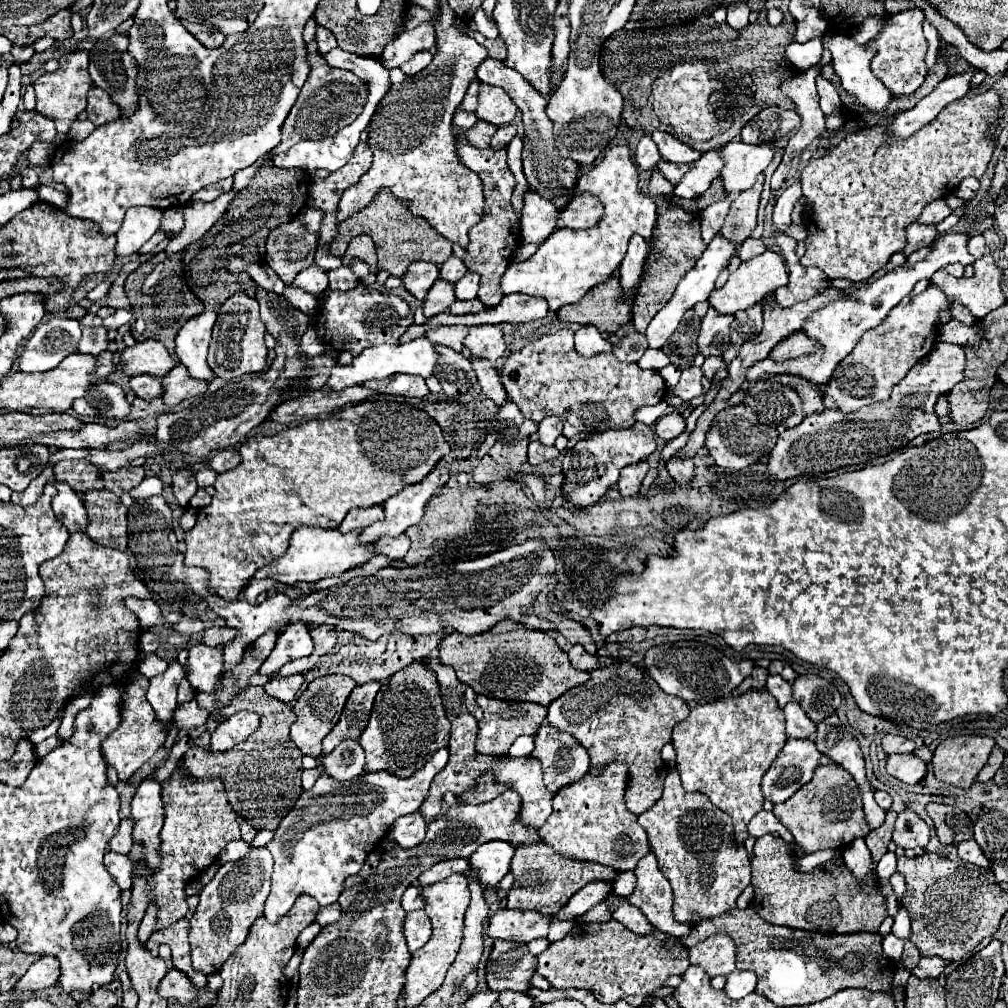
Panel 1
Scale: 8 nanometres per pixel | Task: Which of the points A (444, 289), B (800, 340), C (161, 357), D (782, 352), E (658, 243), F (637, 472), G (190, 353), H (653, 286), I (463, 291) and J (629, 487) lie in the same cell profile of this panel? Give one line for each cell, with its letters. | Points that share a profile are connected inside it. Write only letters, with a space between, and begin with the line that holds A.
A
B D
C
E H
F J
G
I

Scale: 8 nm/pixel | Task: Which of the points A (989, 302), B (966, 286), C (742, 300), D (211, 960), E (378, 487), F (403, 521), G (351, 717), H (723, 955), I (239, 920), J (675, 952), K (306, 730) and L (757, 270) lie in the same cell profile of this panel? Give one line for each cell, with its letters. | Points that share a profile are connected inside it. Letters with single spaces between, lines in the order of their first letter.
A B
C L
D I
E
F
G
H
J
K

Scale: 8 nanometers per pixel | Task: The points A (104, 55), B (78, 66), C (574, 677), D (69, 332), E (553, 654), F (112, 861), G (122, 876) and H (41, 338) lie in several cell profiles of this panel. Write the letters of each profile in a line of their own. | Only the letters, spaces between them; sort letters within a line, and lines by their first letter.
A
B
C E
D H
F G

